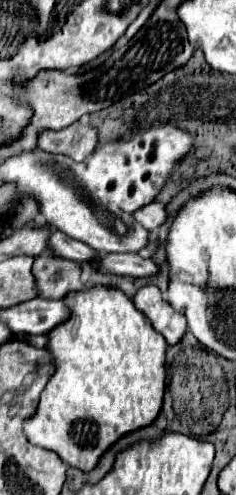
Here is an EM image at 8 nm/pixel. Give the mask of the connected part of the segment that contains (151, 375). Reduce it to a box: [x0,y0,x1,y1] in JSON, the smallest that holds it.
[25,289,167,471]

